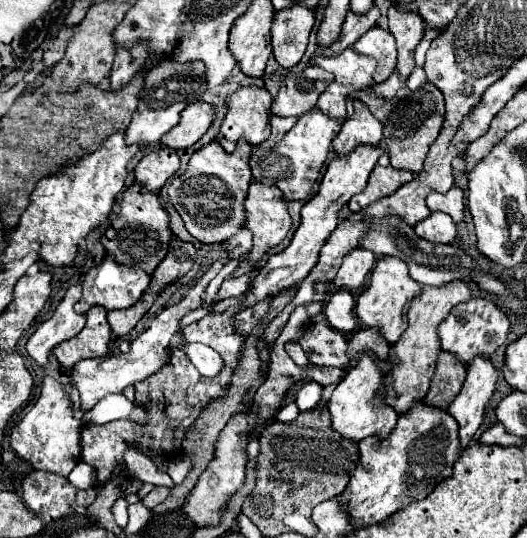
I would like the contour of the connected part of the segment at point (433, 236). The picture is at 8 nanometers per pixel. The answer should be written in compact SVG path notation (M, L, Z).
M433 212L427 220L421 220L415 226L415 232L431 244L451 244L457 234L453 220L443 212Z

